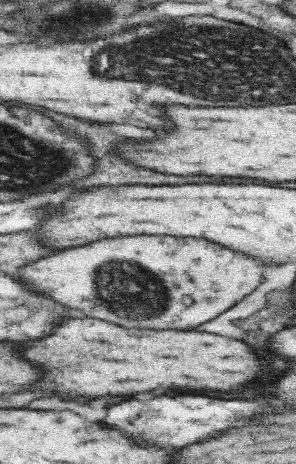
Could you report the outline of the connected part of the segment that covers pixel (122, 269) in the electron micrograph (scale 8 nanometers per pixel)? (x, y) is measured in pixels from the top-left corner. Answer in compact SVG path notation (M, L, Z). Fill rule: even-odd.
M133 235L100 239L85 245L64 248L47 254L20 271L23 284L31 290L48 295L67 307L79 309L89 317L117 323L127 329L193 329L251 293L264 277L262 271L273 265L258 262L241 252L229 251L205 239L181 239L170 235Z

